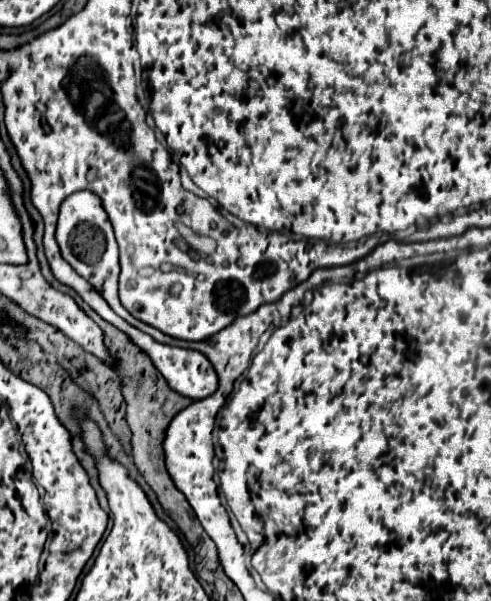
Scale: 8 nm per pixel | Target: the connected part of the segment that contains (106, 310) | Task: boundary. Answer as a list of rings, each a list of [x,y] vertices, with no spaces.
[[[88,287],[88,305],[90,305],[102,319],[106,319],[108,323],[112,323],[112,325],[118,327],[120,331],[124,331],[142,351],[146,351],[146,353],[150,355],[152,363],[158,367],[158,371],[166,377],[168,385],[170,385],[172,389],[176,389],[180,395],[186,395],[186,397],[190,397],[190,399],[202,399],[202,397],[212,395],[212,393],[218,389],[218,375],[216,375],[212,363],[210,363],[202,353],[192,351],[192,349],[176,349],[176,347],[170,347],[170,345],[162,345],[162,343],[154,341],[150,335],[146,335],[146,333],[142,333],[140,329],[132,327],[130,323],[124,323],[124,319],[120,319],[120,317],[108,307],[108,303],[102,299],[102,295],[100,295],[94,287]]]

